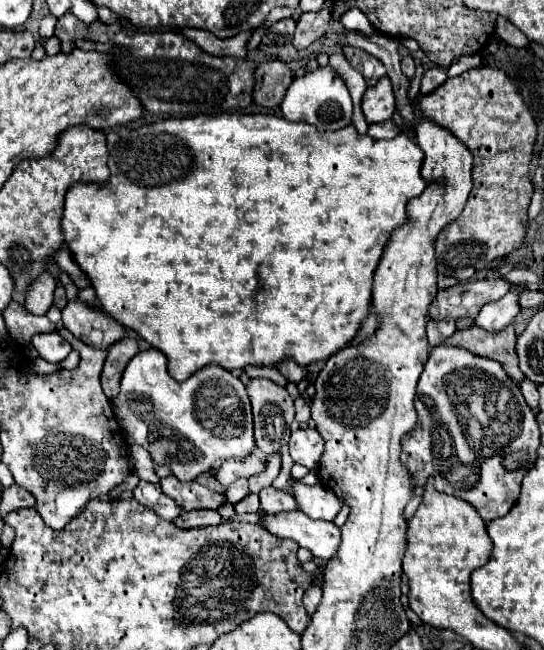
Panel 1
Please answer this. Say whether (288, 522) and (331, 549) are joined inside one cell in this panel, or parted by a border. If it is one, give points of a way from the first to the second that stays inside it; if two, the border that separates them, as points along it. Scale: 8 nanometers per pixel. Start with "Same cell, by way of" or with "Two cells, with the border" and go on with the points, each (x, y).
Same cell, by way of (309, 540)

